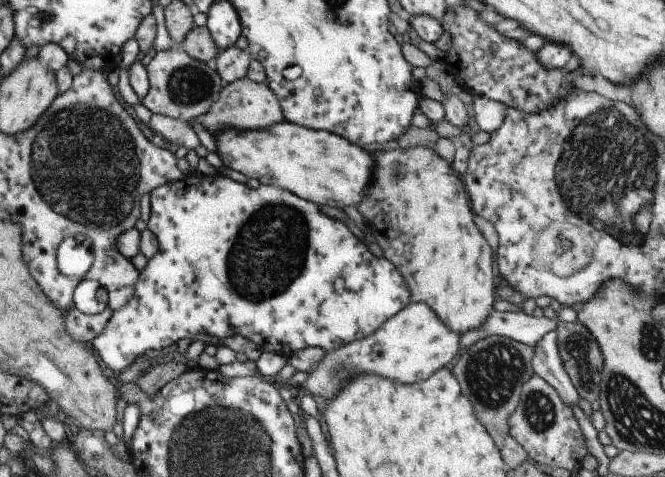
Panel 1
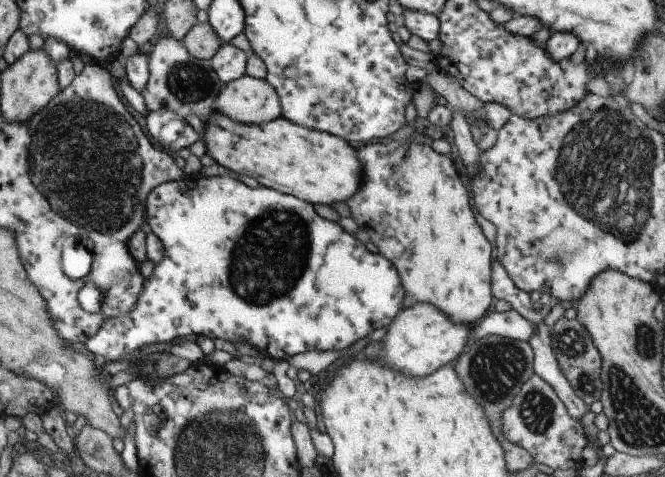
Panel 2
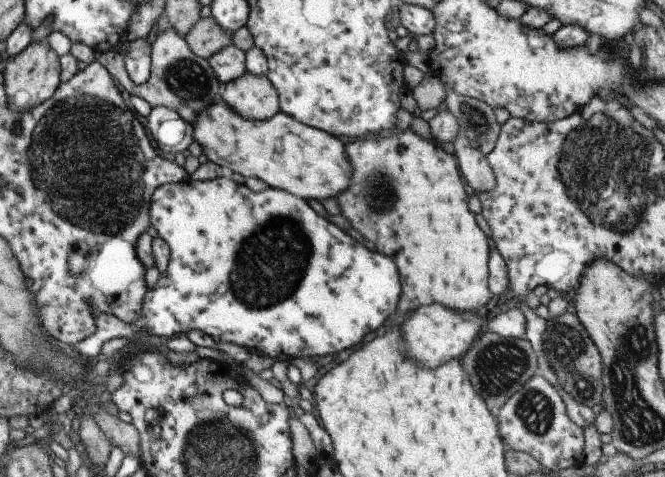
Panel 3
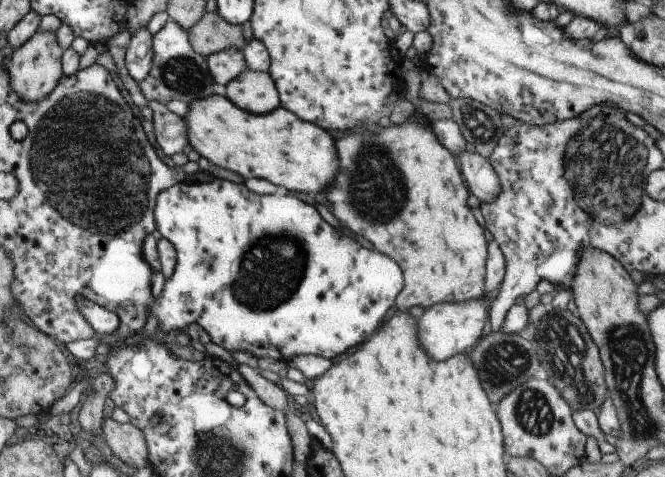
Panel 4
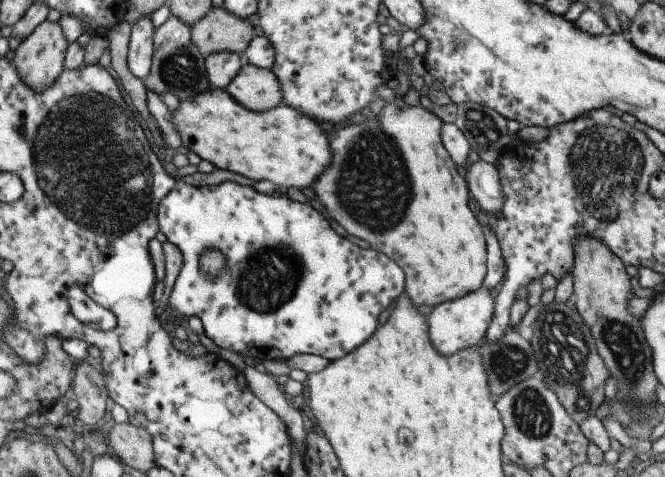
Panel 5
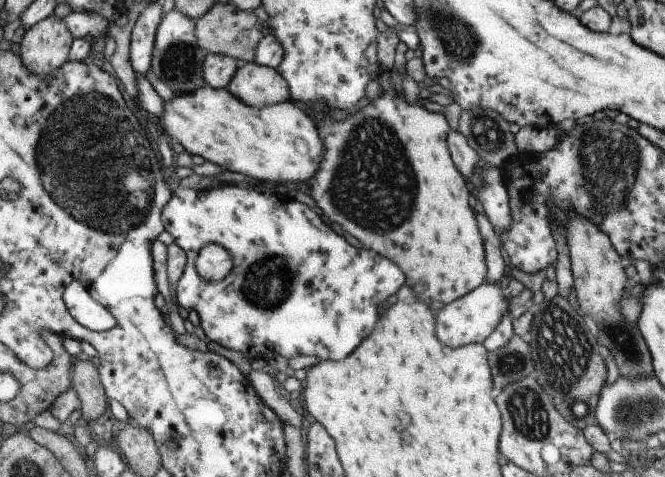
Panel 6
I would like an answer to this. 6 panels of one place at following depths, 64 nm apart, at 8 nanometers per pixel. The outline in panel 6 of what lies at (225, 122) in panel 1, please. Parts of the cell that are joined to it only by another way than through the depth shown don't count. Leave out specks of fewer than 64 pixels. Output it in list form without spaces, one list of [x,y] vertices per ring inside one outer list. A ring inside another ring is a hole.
[[[243,62],[227,89],[244,104],[254,108],[290,101],[288,84],[275,68]]]

